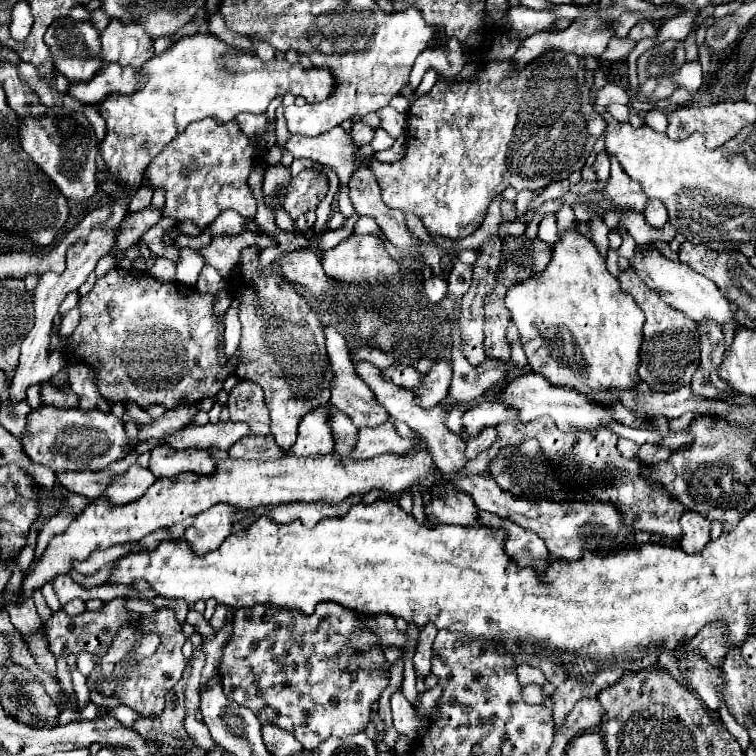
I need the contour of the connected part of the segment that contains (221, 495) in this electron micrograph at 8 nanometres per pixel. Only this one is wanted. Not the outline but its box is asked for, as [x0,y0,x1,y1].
[23,449,433,597]

